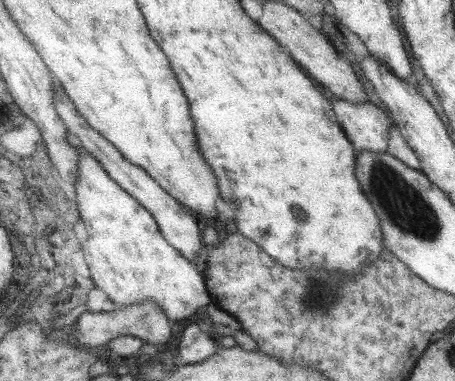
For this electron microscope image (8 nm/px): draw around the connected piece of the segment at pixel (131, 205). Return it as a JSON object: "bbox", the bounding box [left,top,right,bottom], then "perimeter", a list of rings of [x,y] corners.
{"bbox":[68,136,212,323],"perimeter":[[[71,136],[68,142],[76,146],[80,154],[75,183],[82,223],[86,223],[90,233],[90,239],[86,235],[84,253],[96,287],[102,289],[117,307],[151,299],[162,308],[172,323],[191,319],[200,311],[200,307],[211,304],[212,296],[203,272],[166,241],[154,216],[119,186],[95,155],[88,154]]]}

